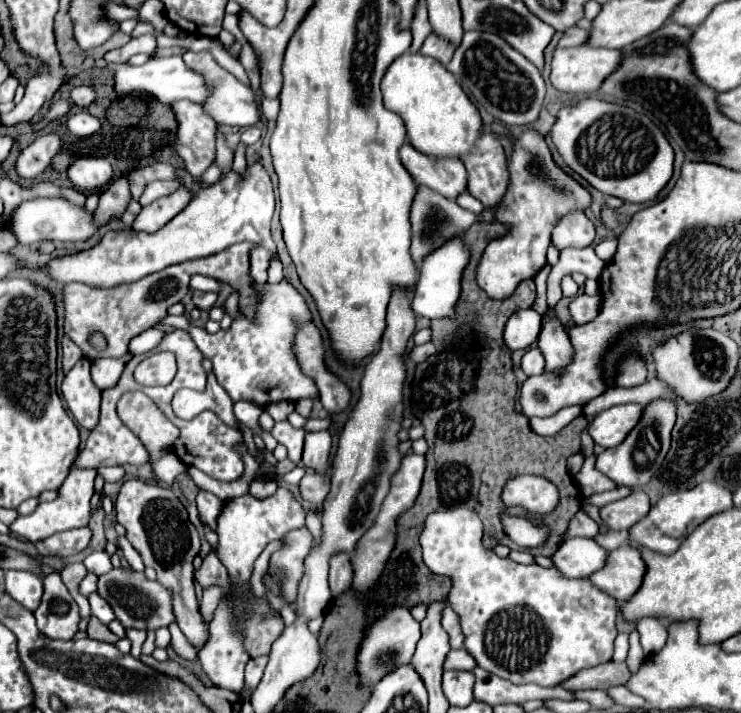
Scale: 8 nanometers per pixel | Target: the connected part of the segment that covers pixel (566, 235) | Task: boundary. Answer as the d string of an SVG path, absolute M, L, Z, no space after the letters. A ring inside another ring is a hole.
M582 210L566 212L560 216L558 224L552 230L552 242L558 250L564 250L568 246L584 248L590 246L594 240L594 224L588 220L588 216Z

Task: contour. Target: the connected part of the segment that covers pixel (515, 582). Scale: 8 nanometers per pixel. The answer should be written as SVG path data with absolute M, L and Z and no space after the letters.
M456 506L456 508L450 508L450 510L442 510L442 512L432 512L424 522L424 530L420 534L420 546L422 546L422 554L424 554L424 564L430 568L430 572L434 572L438 576L448 576L452 580L448 604L460 616L460 624L462 624L462 632L464 632L464 648L476 658L480 668L484 668L484 670L488 670L488 672L492 672L492 674L496 674L504 680L510 680L514 684L534 682L534 684L540 684L540 686L558 686L584 668L592 668L592 666L598 666L598 664L612 660L614 638L618 634L618 630L616 630L616 616L618 616L616 600L612 600L612 596L608 596L600 588L594 588L594 584L590 580L572 580L572 578L566 578L556 568L542 568L538 564L524 566L524 564L516 564L510 558L496 556L494 550L488 550L488 548L482 546L482 520L474 510L464 508L464 506Z

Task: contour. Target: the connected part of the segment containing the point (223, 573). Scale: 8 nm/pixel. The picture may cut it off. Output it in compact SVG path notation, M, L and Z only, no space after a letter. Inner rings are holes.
M210 552L210 554L204 558L200 570L196 570L194 578L196 578L196 582L198 582L200 586L204 586L204 588L214 586L214 584L226 586L226 584L228 584L228 570L226 570L224 564L216 558L216 554Z

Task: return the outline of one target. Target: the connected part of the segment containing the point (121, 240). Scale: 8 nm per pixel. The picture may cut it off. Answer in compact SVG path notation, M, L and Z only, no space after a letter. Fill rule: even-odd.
M256 161L253 165L247 165L244 174L240 174L237 180L235 180L234 172L227 174L214 182L212 186L208 188L200 188L192 200L188 202L188 206L176 214L162 230L154 232L154 234L146 234L146 232L136 232L132 228L124 228L124 230L112 230L108 234L104 234L102 242L90 250L84 250L80 254L74 254L74 256L66 256L66 258L58 258L58 260L52 260L48 264L48 272L68 284L68 282L84 282L84 284L92 284L92 286L98 286L98 288L112 288L112 286L118 286L122 282L136 282L148 274L154 274L166 266L172 266L172 264L180 264L180 262L186 262L186 260L194 260L194 258L204 258L204 256L212 256L216 252L222 252L224 248L232 246L232 244L238 244L238 242L256 242L260 246L266 246L270 248L271 252L276 252L276 246L270 238L270 220L272 220L272 214L274 214L274 192L272 192L272 182L270 182L270 176L266 172L265 168L259 161Z

